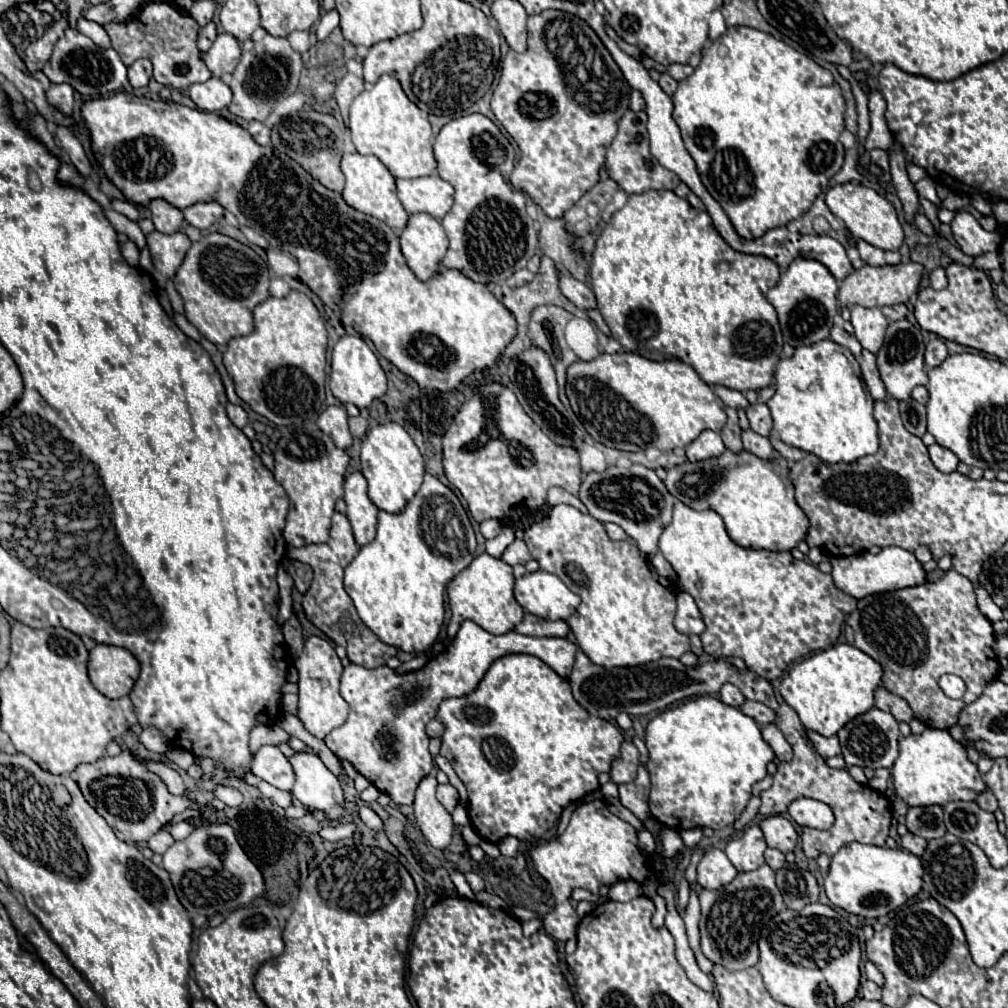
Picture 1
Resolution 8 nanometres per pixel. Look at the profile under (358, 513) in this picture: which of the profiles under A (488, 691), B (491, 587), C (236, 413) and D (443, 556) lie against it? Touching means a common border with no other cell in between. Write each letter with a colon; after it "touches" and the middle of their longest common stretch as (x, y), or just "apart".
A: apart
B: apart
C: apart
D: touches (375, 531)

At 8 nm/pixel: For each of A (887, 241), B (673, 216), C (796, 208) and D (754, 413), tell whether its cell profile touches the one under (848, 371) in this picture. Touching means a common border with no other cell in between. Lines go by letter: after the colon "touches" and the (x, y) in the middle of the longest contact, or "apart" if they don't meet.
A: apart
B: touches (775, 369)
C: apart
D: touches (771, 416)

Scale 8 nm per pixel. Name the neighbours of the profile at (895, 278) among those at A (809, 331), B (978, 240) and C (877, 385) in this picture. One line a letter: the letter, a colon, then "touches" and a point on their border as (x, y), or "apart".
A: touches (837, 294)
B: apart
C: apart

